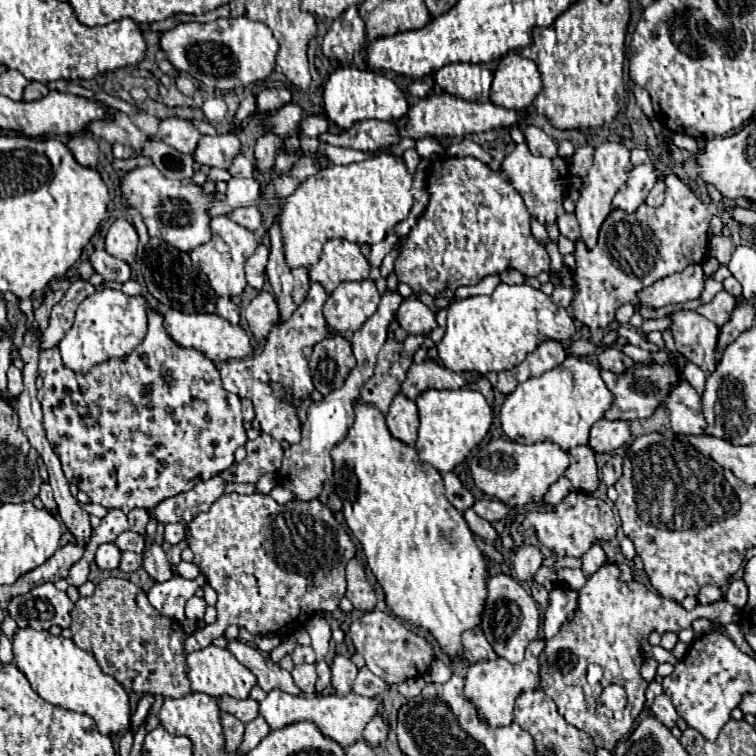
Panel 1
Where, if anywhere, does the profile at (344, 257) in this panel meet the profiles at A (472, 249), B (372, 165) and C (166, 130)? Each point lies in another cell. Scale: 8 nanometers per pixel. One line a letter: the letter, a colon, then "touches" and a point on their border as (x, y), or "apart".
A: apart
B: touches (328, 240)
C: apart

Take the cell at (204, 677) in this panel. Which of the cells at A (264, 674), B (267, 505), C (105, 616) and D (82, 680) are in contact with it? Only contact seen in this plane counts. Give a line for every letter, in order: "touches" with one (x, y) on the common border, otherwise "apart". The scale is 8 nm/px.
A: touches (242, 664)
B: touches (199, 648)
C: touches (186, 673)
D: apart

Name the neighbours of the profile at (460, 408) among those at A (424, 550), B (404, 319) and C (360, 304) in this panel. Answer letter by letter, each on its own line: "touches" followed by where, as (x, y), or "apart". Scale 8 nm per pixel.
A: touches (426, 462)
B: apart
C: apart

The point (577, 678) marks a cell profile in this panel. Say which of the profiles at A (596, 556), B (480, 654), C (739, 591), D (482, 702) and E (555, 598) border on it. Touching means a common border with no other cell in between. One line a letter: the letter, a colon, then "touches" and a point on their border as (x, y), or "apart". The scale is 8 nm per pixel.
A: touches (598, 568)
B: apart
C: touches (731, 604)
D: touches (539, 664)
E: touches (569, 618)

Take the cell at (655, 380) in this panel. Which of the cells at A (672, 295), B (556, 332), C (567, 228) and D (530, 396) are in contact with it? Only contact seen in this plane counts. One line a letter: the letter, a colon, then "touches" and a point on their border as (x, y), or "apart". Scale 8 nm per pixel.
A: apart
B: apart
C: apart
D: touches (610, 392)

